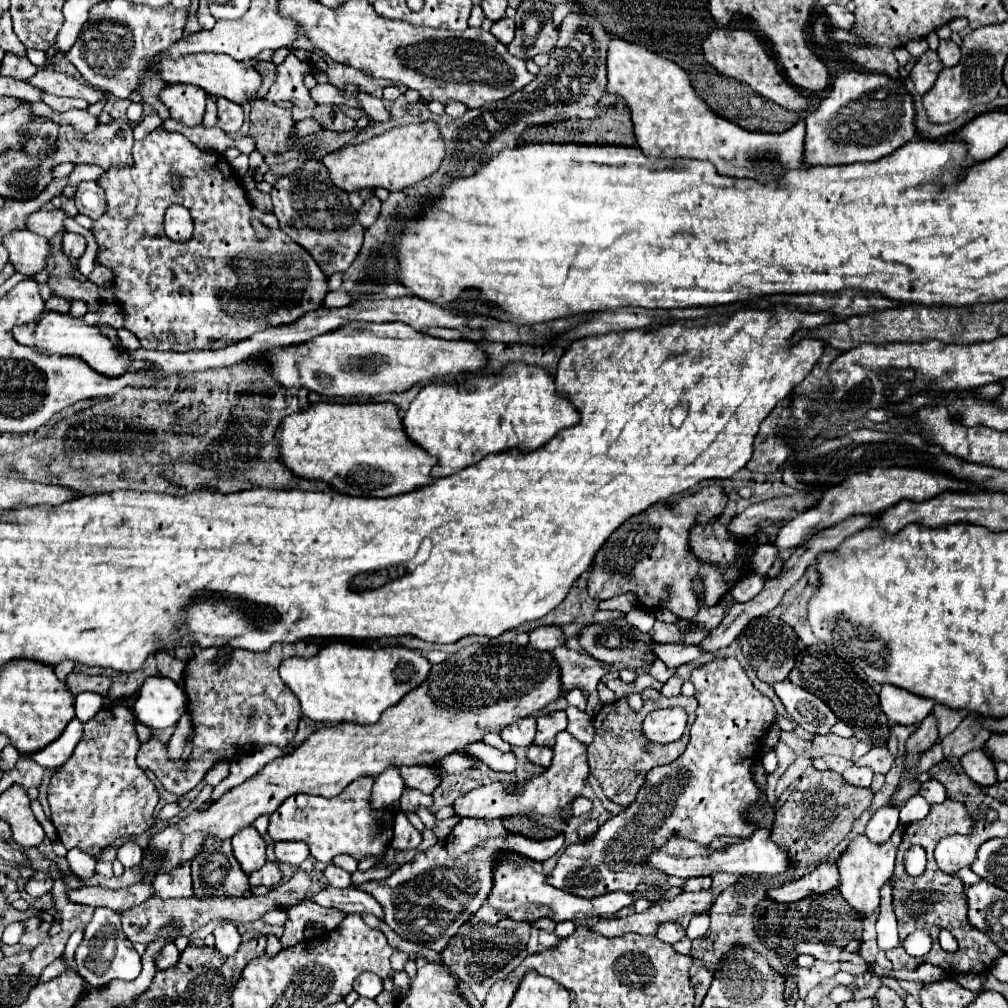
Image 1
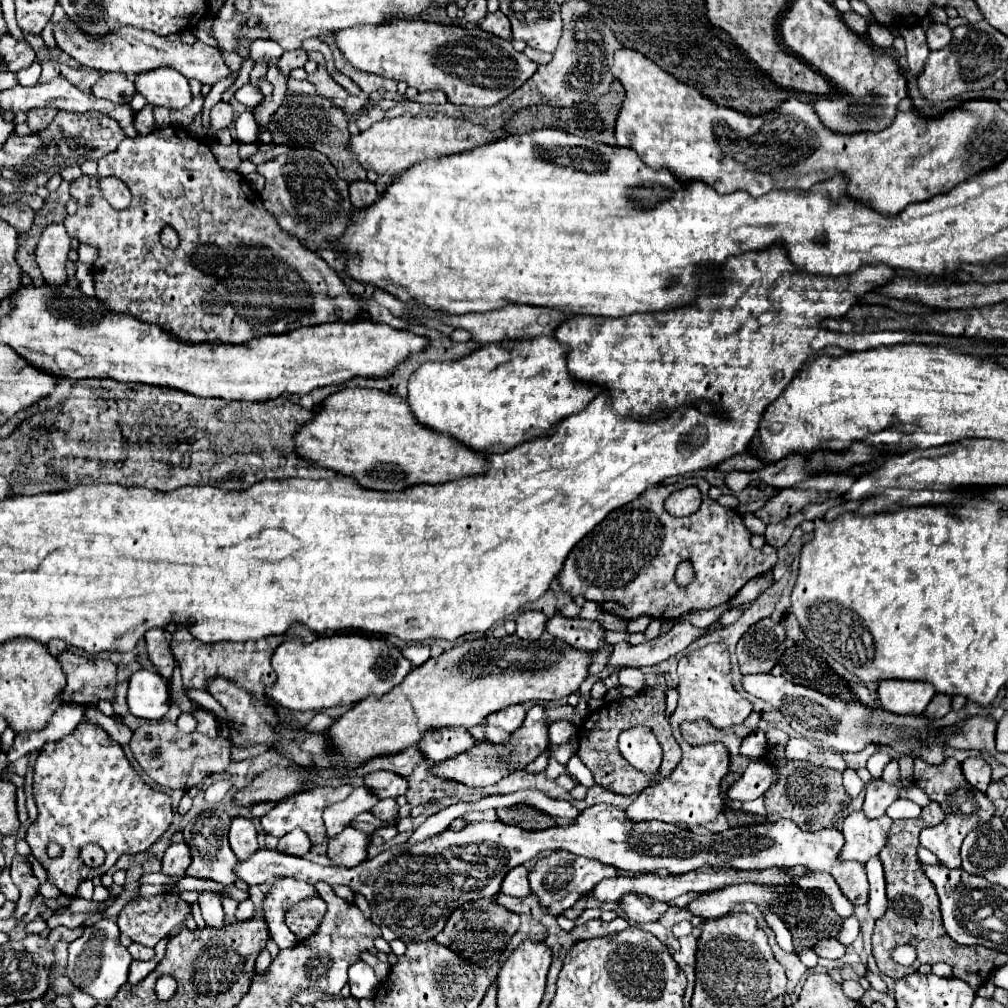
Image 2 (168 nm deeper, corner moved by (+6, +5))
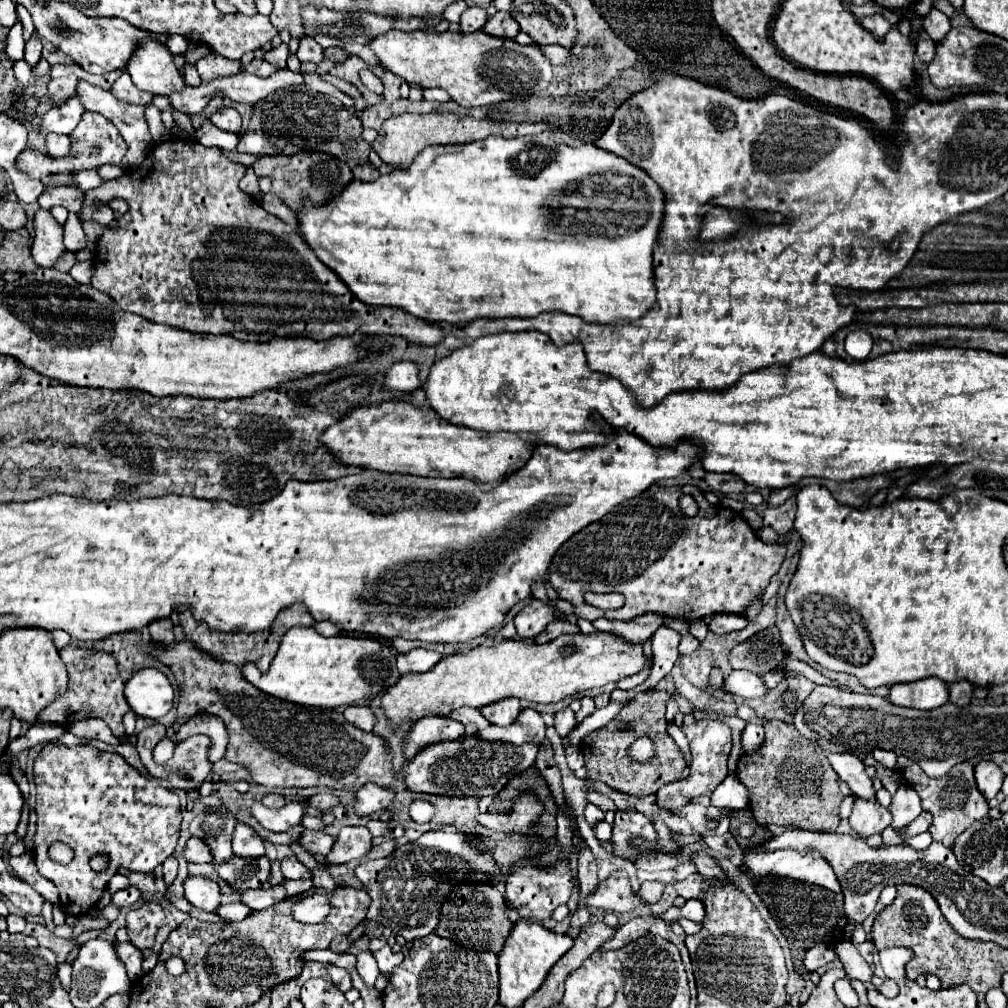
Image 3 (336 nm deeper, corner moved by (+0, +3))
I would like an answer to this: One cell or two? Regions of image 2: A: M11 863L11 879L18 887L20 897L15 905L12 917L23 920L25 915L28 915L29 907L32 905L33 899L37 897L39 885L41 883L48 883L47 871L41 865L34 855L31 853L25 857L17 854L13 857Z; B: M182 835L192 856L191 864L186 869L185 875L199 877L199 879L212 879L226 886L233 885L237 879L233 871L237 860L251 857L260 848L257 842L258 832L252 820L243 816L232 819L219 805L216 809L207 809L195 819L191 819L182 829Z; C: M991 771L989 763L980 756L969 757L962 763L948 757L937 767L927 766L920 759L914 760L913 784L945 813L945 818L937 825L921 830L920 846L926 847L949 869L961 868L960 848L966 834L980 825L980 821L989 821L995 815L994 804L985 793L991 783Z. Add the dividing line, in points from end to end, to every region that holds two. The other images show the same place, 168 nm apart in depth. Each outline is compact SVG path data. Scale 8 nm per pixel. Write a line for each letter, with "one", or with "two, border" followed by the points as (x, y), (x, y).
A: two, border (27, 857), (26, 859), (31, 866), (32, 873), (40, 883)
B: two, border (232, 819), (227, 831), (227, 840), (237, 859)
C: two, border (962, 763), (961, 769), (964, 778), (984, 793)

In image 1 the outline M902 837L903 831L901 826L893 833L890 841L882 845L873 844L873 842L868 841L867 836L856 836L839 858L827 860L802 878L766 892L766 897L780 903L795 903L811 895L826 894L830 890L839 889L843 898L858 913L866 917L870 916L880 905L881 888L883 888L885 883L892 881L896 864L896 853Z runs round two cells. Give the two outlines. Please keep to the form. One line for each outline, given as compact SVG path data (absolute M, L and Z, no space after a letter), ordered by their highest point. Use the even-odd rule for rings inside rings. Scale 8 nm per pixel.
M897 828L890 841L882 845L875 845L868 841L867 836L859 835L846 847L846 851L839 857L840 874L839 892L858 913L870 916L877 910L881 902L881 888L892 881L896 864L896 853L901 843L903 831Z
M833 858L823 862L802 878L766 892L766 897L780 903L795 903L811 895L826 894L830 890L838 889L840 884L838 861L839 858Z

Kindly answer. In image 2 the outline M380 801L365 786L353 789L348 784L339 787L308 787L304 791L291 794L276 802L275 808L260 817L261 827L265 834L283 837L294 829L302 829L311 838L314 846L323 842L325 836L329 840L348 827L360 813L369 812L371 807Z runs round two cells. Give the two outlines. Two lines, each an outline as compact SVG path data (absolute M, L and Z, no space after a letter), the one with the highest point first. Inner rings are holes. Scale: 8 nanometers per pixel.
M348 784L339 787L308 787L304 791L288 795L281 801L276 802L275 808L260 817L261 827L264 829L265 834L277 838L287 835L294 829L302 829L309 835L313 845L316 846L323 842L326 836L326 827L323 822L325 808L335 802L347 799L353 791L354 789Z
M361 786L355 788L347 799L328 805L323 813L326 837L333 839L333 836L348 827L360 813L369 812L377 801L380 801L377 795L371 793L367 787Z

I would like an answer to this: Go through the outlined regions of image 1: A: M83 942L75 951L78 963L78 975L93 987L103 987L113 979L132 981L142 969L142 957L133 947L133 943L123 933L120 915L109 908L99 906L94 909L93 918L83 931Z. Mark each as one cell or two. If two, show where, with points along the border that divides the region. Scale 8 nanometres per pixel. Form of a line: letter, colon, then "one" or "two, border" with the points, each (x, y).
A: one

